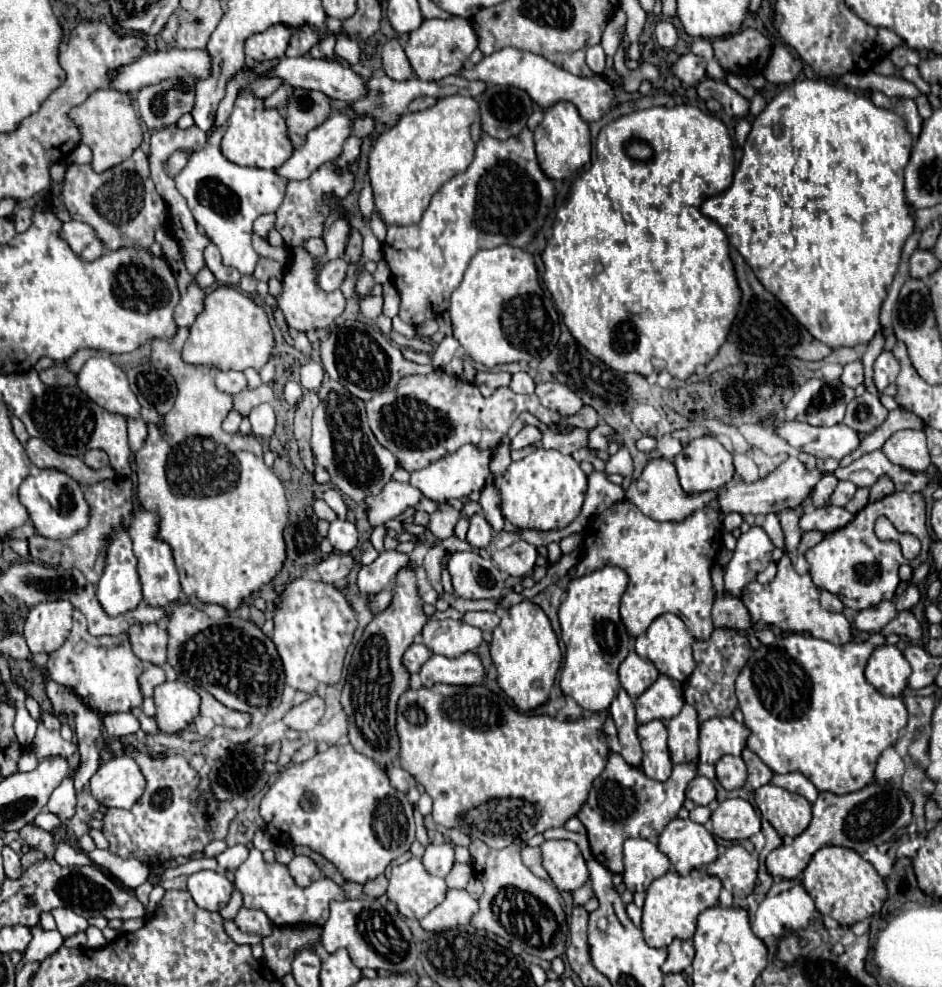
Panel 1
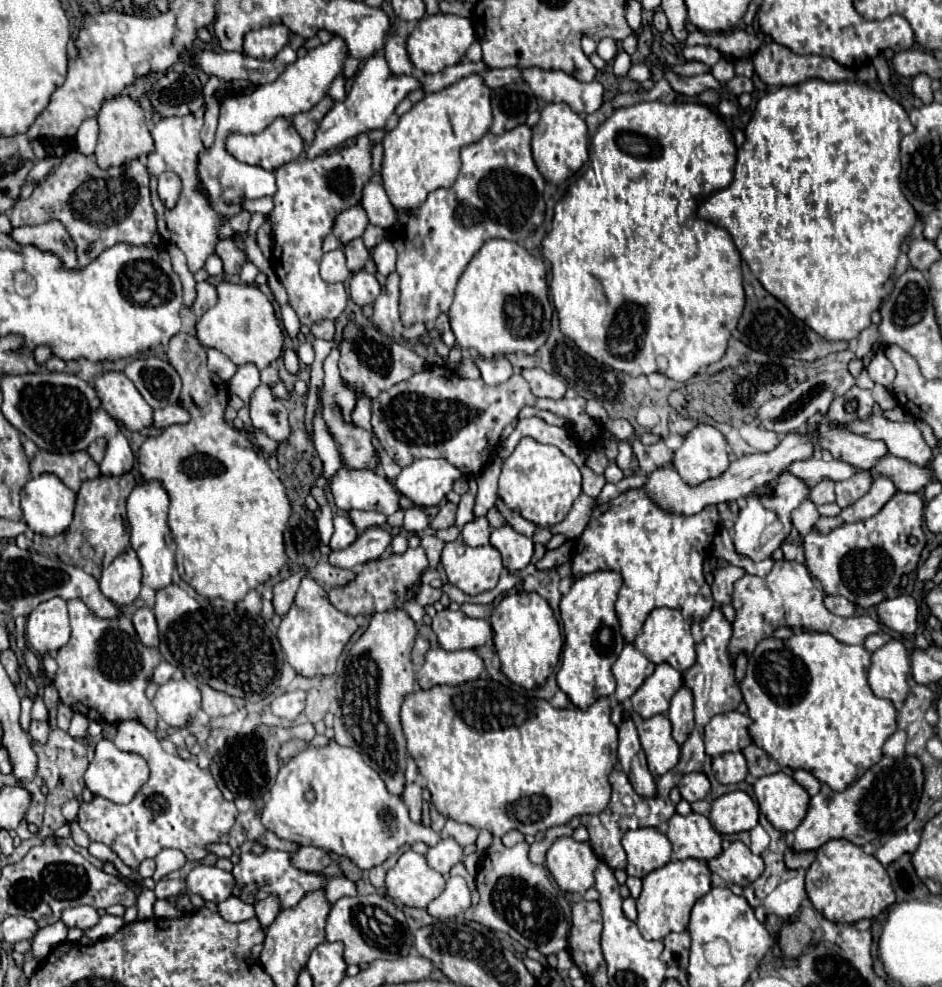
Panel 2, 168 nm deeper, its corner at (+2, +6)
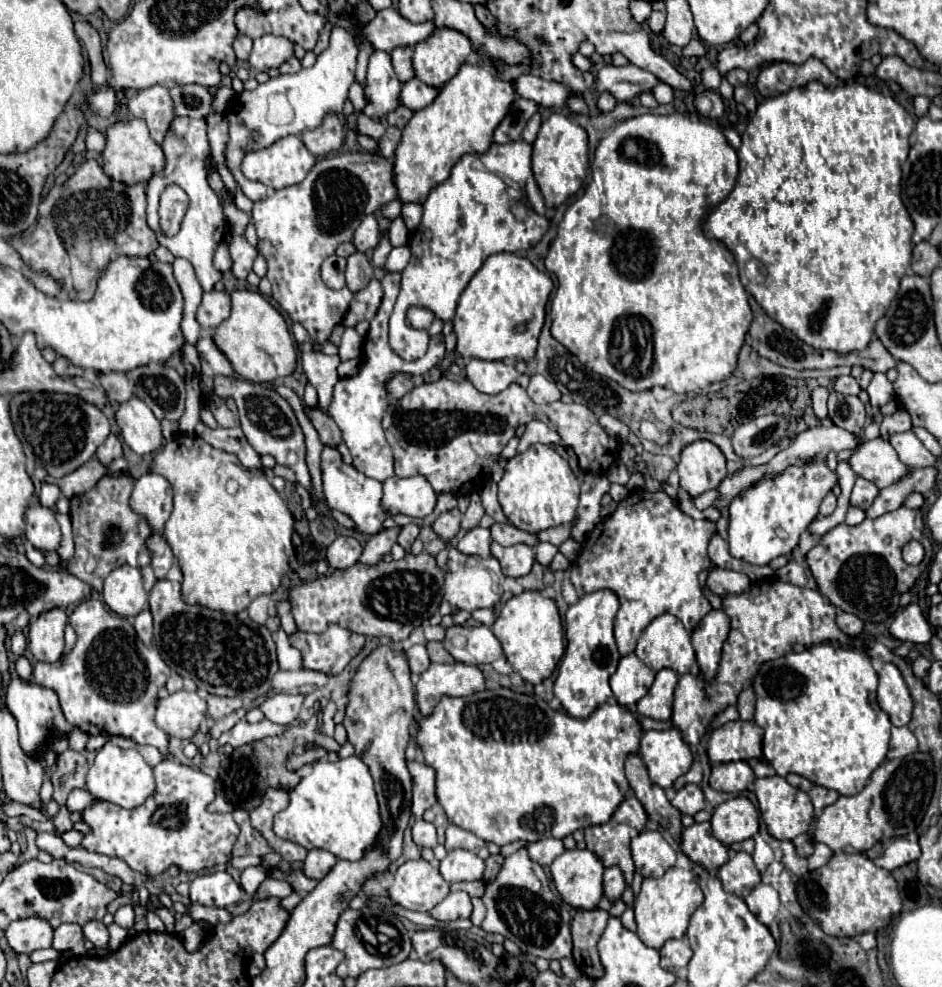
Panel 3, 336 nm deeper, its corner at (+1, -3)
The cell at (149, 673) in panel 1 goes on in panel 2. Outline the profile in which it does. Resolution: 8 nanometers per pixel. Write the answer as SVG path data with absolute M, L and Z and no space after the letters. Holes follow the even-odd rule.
M165 660L155 668L155 672L153 672L153 682L155 684L163 684L163 682L167 682L169 678L171 678L171 674L175 672L175 666L171 666L171 664L167 664Z

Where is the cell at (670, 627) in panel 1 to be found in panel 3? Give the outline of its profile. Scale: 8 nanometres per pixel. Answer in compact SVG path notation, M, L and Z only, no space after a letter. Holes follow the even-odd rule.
M670 613L656 617L644 629L634 653L654 671L668 667L678 675L684 675L696 665L691 634L682 621Z

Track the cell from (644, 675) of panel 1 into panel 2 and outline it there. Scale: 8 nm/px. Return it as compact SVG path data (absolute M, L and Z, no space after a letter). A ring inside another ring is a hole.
M625 644L623 652L613 664L613 676L617 680L615 698L619 702L627 702L643 684L643 680L653 674L653 670L655 664L645 654L641 654L633 644Z

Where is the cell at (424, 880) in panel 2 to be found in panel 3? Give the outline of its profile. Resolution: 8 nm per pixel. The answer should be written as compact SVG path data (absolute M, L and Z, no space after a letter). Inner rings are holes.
M418 859L398 867L388 893L392 903L402 905L404 909L430 911L450 893L450 885L434 865Z

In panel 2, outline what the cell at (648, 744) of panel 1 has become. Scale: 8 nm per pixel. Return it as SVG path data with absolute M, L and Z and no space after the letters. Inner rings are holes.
M633 714L635 726L639 730L641 746L647 754L647 764L653 776L669 772L679 762L679 746L671 738L671 722L667 716L657 714L647 720Z

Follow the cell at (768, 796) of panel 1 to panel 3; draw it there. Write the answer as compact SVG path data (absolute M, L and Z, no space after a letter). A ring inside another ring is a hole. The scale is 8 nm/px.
M764 777L764 779L756 779L754 781L754 793L756 793L756 799L758 799L758 807L760 807L760 813L766 821L766 827L768 827L768 833L776 839L794 839L802 833L808 833L810 831L810 825L812 825L812 819L814 819L814 807L812 807L812 801L808 797L808 793L804 793L802 789L790 785L784 777Z

